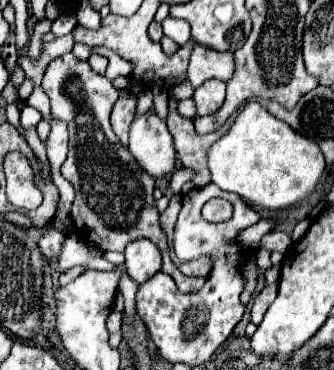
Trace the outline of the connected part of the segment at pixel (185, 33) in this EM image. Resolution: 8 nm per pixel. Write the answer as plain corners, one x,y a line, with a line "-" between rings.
167,17
161,25
163,25
163,33
169,39
173,39
175,43
179,43
179,45
185,45
189,41
189,37
191,37
191,25
187,21

